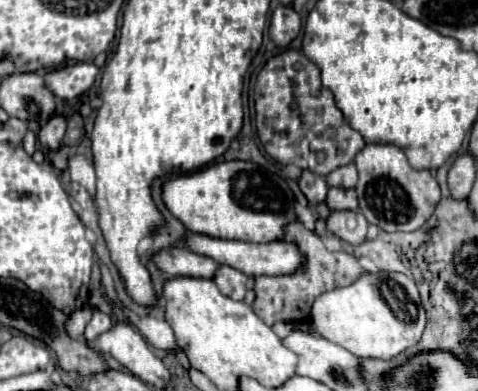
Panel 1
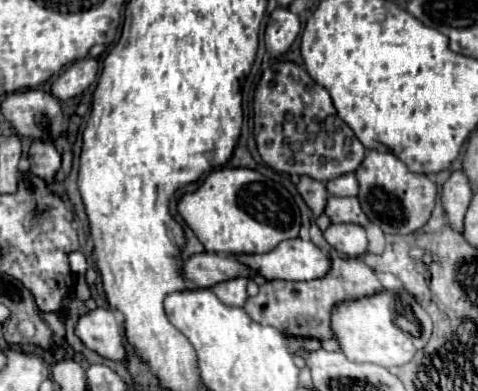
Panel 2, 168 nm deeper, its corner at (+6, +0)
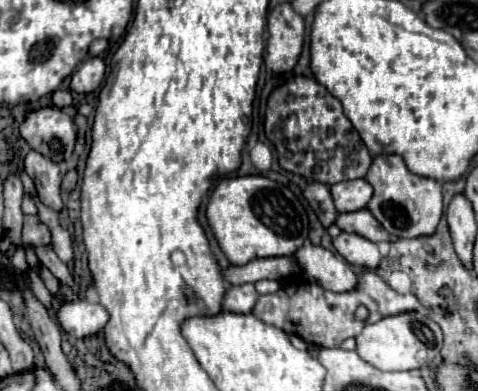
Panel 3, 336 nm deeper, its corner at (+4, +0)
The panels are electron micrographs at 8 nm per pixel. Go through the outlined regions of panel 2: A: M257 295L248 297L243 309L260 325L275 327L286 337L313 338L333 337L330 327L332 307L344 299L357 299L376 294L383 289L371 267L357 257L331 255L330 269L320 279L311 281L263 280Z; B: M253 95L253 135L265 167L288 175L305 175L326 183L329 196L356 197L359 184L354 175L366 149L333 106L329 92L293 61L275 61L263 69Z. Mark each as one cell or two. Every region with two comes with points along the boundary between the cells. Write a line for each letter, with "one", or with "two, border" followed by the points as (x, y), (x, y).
A: one
B: two, border (353, 172), (339, 174), (325, 182)

